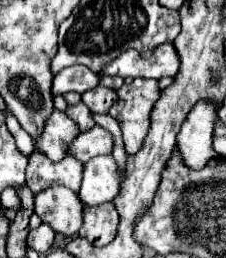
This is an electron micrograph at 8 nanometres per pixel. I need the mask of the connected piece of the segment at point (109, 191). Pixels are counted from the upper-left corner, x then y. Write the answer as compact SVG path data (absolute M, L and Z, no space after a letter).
M111 155L91 159L89 163L85 163L83 183L79 189L81 201L87 207L113 201L121 191L123 177L125 171L117 165L117 161Z

